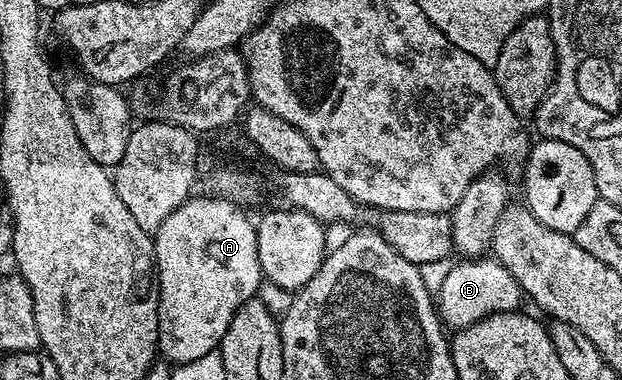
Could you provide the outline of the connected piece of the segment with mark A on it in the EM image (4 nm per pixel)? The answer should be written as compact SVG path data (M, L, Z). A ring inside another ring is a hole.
M191 196L187 198L184 205L176 208L176 212L172 212L172 216L168 216L168 220L164 220L160 224L158 230L153 231L154 240L154 260L156 263L156 281L158 283L158 348L163 359L169 360L174 364L183 364L192 360L198 360L205 353L219 349L222 344L224 332L228 330L228 324L232 322L232 316L236 316L236 312L247 302L249 298L255 297L259 293L260 287L263 285L264 277L262 275L260 260L257 256L257 232L255 223L245 218L243 207L235 206L233 202L224 200L223 198L215 198L213 196L205 196L206 198L197 198Z

